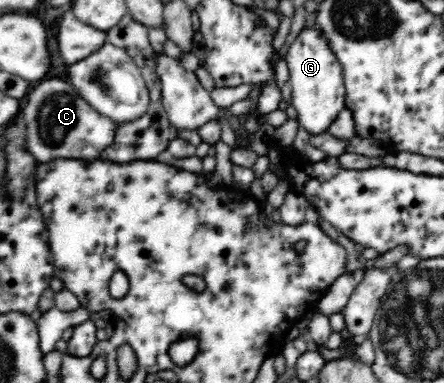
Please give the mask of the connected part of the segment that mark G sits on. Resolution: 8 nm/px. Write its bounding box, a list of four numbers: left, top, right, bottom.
[287,25,346,134]

